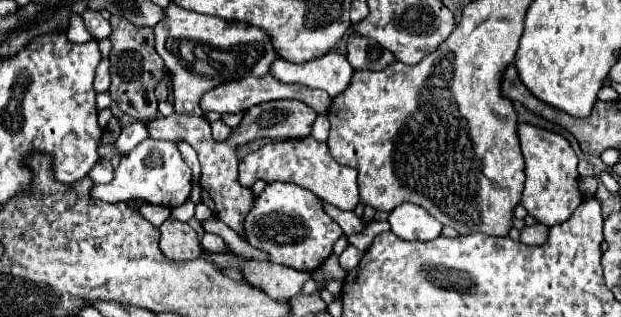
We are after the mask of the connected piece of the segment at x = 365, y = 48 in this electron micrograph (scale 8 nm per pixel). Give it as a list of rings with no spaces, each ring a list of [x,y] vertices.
[[[352,33],[348,37],[346,57],[354,69],[370,69],[370,71],[380,71],[394,61],[394,55],[388,49],[374,45],[372,39],[362,37],[358,33]]]

